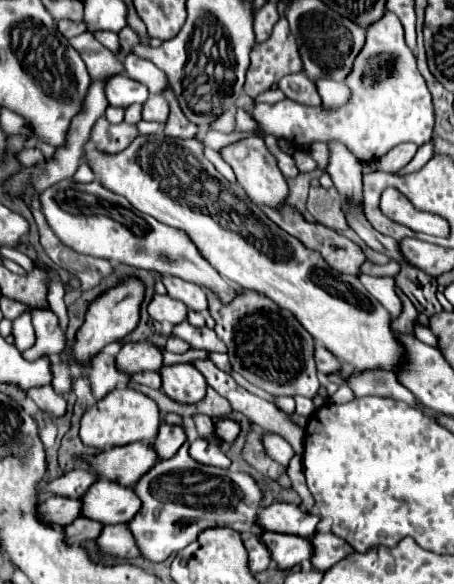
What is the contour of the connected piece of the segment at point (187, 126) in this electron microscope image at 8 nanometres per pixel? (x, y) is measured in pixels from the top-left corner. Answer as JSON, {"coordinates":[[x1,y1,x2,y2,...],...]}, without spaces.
{"coordinates":[[166,90,164,96,170,102,170,116,168,116,168,122,164,124,164,134,174,136,174,138,194,138,198,132,198,126,190,124,190,120,186,120,186,116,184,116,182,108,178,106,178,100,174,98,172,90]]}

